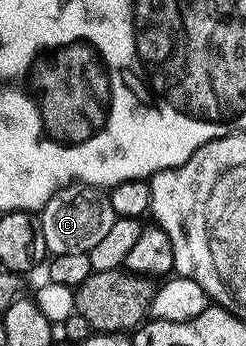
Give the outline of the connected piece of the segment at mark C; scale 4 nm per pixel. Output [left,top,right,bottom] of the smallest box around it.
[40,185,118,256]

